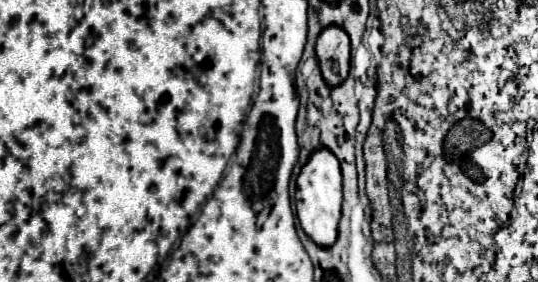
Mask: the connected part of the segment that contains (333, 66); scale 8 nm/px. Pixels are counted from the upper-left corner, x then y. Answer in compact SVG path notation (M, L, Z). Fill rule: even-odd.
M339 25L325 27L317 37L317 61L325 81L335 87L349 73L349 35Z

